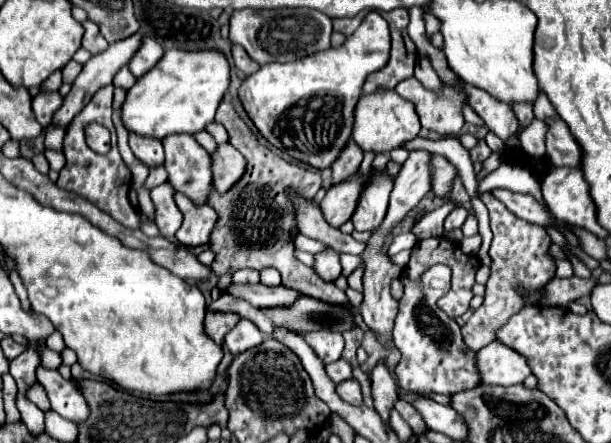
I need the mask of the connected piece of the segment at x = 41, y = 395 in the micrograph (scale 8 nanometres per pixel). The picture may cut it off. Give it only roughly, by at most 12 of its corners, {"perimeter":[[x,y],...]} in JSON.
{"perimeter":[[40,383],[28,389],[28,401],[50,411],[50,401]]}

